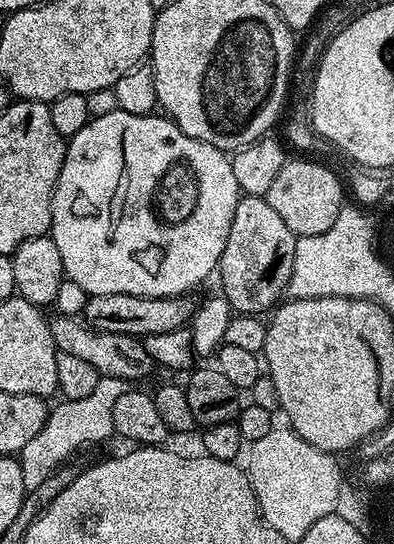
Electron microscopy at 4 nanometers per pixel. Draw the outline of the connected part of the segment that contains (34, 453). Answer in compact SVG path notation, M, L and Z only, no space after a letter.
M99 378L98 384L88 393L79 399L63 398L62 403L58 403L49 408L44 427L20 453L22 472L24 473L24 485L32 488L41 485L60 464L75 454L78 446L86 447L89 443L102 443L106 438L114 435L112 425L112 409L120 397L120 393L128 390L128 383L125 378L108 379Z

